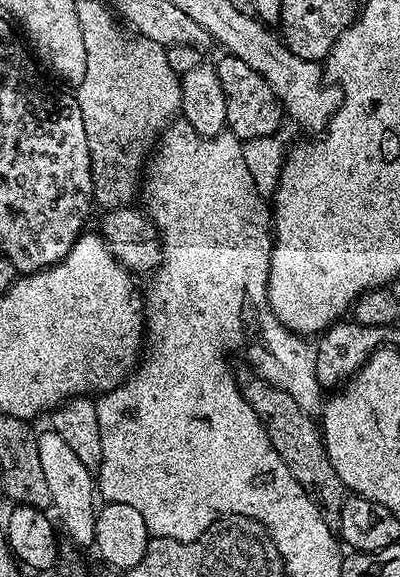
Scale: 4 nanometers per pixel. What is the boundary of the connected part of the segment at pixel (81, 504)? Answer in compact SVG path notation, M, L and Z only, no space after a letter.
M55 428L38 435L37 453L41 455L41 468L45 472L47 497L50 505L55 505L63 517L63 526L67 529L66 537L80 548L90 547L95 540L97 513L97 486L93 481L92 471L87 470L81 460L77 460L77 452L73 452L73 448L65 444L65 440Z

